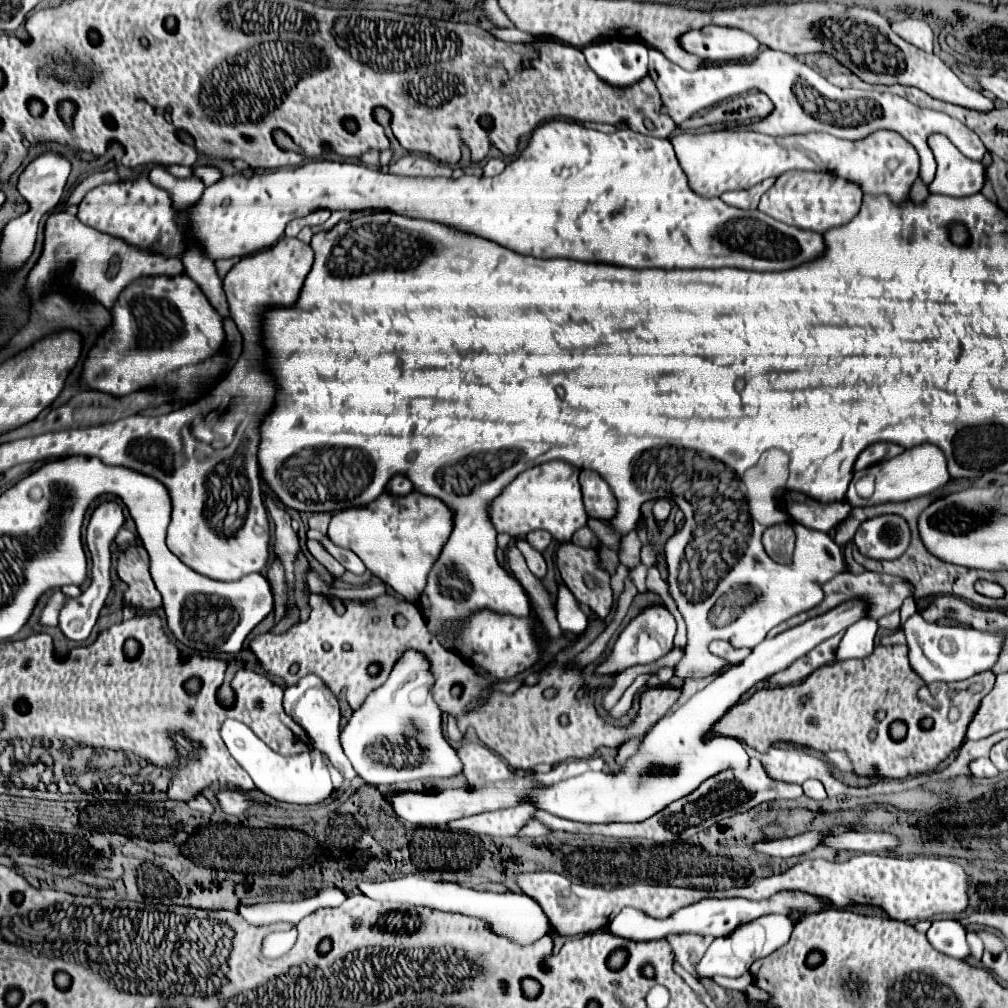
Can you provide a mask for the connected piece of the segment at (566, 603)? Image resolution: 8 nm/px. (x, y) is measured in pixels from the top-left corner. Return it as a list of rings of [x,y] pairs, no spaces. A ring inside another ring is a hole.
[[[560,586],[558,600],[556,600],[556,612],[558,612],[558,622],[564,632],[581,635],[588,626],[587,615],[578,608],[578,602],[574,600],[572,592],[566,586]]]

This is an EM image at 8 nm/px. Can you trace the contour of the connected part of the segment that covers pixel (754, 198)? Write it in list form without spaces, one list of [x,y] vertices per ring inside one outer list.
[[[772,178],[752,186],[750,190],[734,190],[734,192],[724,192],[724,196],[720,196],[728,206],[736,206],[736,208],[744,208],[744,210],[754,210],[760,202],[760,196],[774,184]]]

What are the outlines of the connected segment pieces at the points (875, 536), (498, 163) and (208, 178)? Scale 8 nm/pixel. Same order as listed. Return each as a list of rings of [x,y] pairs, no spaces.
[[[876,516],[866,520],[854,534],[858,552],[872,560],[896,560],[910,542],[908,524],[900,516]]]
[[[490,158],[486,162],[486,166],[482,168],[482,176],[498,176],[502,170],[506,168],[504,160],[498,160],[498,158]]]
[[[196,166],[194,168],[194,176],[198,176],[206,186],[216,184],[224,174],[216,168],[216,166]]]

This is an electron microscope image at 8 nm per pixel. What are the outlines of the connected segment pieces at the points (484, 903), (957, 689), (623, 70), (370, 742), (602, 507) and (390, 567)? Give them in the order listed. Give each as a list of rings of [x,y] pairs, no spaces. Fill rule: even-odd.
[[[472,890],[472,892],[464,892],[464,900],[460,900],[460,904],[464,904],[464,908],[476,908],[476,912],[482,912],[482,918],[492,924],[494,932],[508,936],[516,944],[530,944],[538,936],[550,934],[552,930],[550,920],[548,916],[544,916],[538,902],[526,894],[514,894],[514,892],[494,894],[494,892]]]
[[[876,646],[874,652],[862,660],[842,660],[834,664],[826,664],[816,668],[810,676],[806,676],[796,686],[780,686],[780,688],[762,688],[756,690],[750,698],[740,700],[734,704],[714,726],[714,736],[728,736],[734,738],[758,752],[766,752],[776,742],[792,742],[798,746],[806,746],[818,752],[828,750],[842,750],[850,758],[854,766],[854,774],[858,776],[876,776],[888,780],[904,780],[910,776],[934,772],[942,760],[946,760],[954,750],[960,748],[964,742],[968,724],[972,722],[976,708],[980,706],[982,698],[992,690],[994,674],[982,672],[962,682],[932,682],[924,684],[924,680],[912,670],[908,662],[908,648],[906,646]],[[926,686],[930,690],[930,700],[920,700],[918,690]],[[808,696],[806,702],[802,698]],[[884,710],[884,720],[876,720],[876,712]],[[894,720],[900,720],[908,726],[908,734],[904,740],[892,740],[888,728]],[[870,734],[876,734],[870,738]]]
[[[606,40],[582,48],[588,66],[600,80],[614,88],[636,84],[636,42]]]
[[[404,650],[396,660],[396,664],[392,666],[388,680],[366,696],[362,706],[354,710],[350,722],[340,734],[344,754],[350,758],[356,774],[366,784],[380,786],[380,784],[396,784],[396,782],[410,782],[422,778],[452,778],[462,772],[462,760],[458,752],[446,742],[442,734],[442,710],[432,698],[434,676],[428,666],[430,666],[428,658],[424,658],[420,652]],[[410,670],[420,670],[420,680],[410,680],[412,676]],[[412,728],[416,728],[416,736],[420,736],[420,744],[428,748],[428,760],[424,760],[420,768],[400,768],[400,770],[388,768],[386,764],[374,762],[374,758],[368,752],[364,752],[364,748],[372,748],[376,742],[404,740],[404,736],[408,736]]]
[[[581,470],[579,483],[588,518],[598,518],[604,522],[612,520],[612,516],[616,516],[616,498],[604,478],[598,472]]]
[[[420,492],[396,498],[384,494],[380,500],[366,508],[350,508],[334,514],[328,536],[334,544],[350,548],[374,576],[392,586],[404,600],[414,602],[424,590],[426,576],[452,532],[454,510],[440,498]]]

